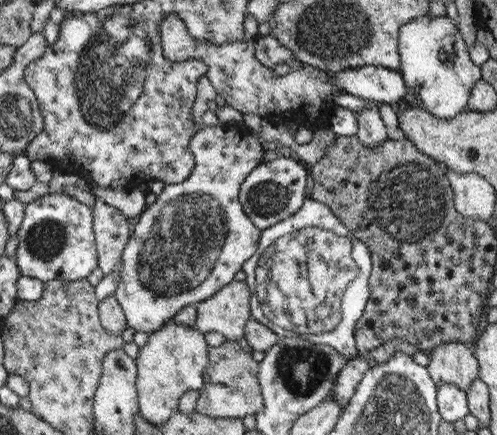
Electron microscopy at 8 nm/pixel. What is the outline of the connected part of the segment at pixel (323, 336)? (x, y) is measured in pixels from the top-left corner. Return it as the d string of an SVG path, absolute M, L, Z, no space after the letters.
M351 240L351 260L355 262L357 266L357 276L345 286L343 294L341 294L341 302L339 302L339 308L341 308L341 320L339 324L331 330L331 332L319 332L319 334L297 334L301 340L309 340L311 344L329 344L333 348L337 348L337 352L341 352L341 356L345 356L347 360L351 358L357 358L359 356L359 350L355 346L355 322L363 316L363 310L367 306L367 300L369 300L369 276L371 276L371 254L367 254L367 248L363 242L359 240Z

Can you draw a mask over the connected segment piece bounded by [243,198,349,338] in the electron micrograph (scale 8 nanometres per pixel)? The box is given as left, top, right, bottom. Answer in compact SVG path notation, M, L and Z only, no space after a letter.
M305 200L303 202L303 206L293 214L293 216L289 216L289 218L285 218L285 220L281 220L281 222L277 222L277 224L273 224L271 228L267 228L267 230L263 230L261 232L261 246L257 248L257 254L253 256L253 258L249 258L245 264L243 264L243 272L245 272L245 284L247 284L247 288L251 290L249 292L249 312L251 312L251 318L255 320L255 322L261 322L261 324L265 324L267 328L271 328L271 332L275 332L279 338L285 338L285 336L293 336L293 330L283 330L281 326L277 326L277 324L273 324L265 314L263 314L263 310L261 310L261 306L259 306L259 300L257 300L257 294L255 294L255 268L257 268L257 262L259 262L259 256L271 246L271 244L275 244L275 240L277 238L281 238L281 236L285 236L285 234L291 234L291 232L297 232L297 230L303 230L303 228L323 228L323 230L333 230L335 234L339 234L339 236L349 236L349 230L339 222L339 218L325 206L325 204L321 204L321 202L317 202L317 200Z

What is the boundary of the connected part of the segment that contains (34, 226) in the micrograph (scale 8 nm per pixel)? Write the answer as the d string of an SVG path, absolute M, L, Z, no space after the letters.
M45 194L25 206L25 218L17 230L19 246L15 262L21 276L37 278L41 282L75 282L87 280L87 276L99 268L99 256L95 256L91 230L91 208L77 202L67 194Z

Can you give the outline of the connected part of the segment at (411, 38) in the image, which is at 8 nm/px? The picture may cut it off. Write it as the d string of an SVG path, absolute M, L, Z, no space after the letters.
M431 16L417 18L399 28L399 60L401 76L405 84L417 92L421 108L435 118L449 120L463 112L471 88L481 80L481 66L475 66L467 54L467 46L453 28L449 18Z

